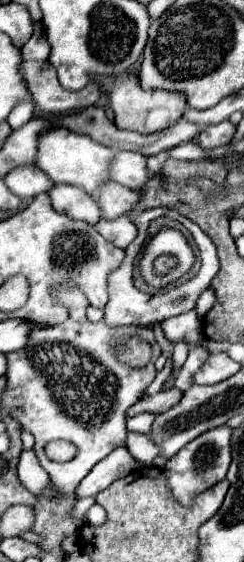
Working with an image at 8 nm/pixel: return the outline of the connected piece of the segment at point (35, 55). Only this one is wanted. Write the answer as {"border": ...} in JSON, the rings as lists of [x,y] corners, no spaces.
{"border":[[[37,31],[31,35],[31,39],[21,47],[21,57],[23,59],[33,59],[33,61],[47,61],[51,53],[51,45],[45,37],[43,31]]]}

